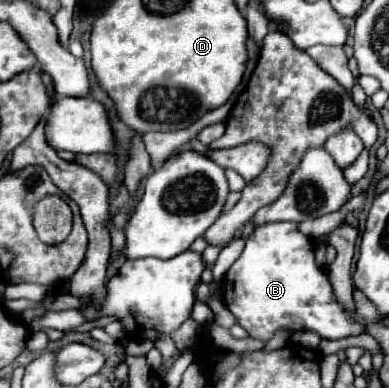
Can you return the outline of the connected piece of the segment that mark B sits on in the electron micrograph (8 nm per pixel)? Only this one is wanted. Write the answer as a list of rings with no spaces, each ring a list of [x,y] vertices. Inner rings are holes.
[[[297,223],[264,224],[256,229],[255,235],[257,237],[252,237],[252,234],[248,237],[240,257],[229,269],[229,275],[225,275],[223,279],[223,303],[237,317],[237,323],[243,329],[247,329],[253,339],[269,341],[277,329],[289,331],[309,329],[319,333],[323,339],[341,339],[365,331],[355,321],[349,321],[349,315],[333,297],[333,289],[329,285],[325,269],[315,265],[315,241],[311,237],[305,237],[297,229]]]

